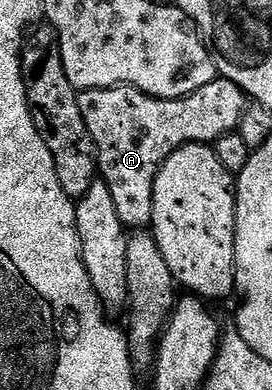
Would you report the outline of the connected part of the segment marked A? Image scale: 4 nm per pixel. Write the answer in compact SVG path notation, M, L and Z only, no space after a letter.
M216 78L212 82L208 82L208 86L204 86L200 90L196 90L192 94L188 94L184 98L176 98L175 100L158 100L154 96L149 96L141 92L139 88L131 88L129 86L119 86L116 88L93 88L87 92L79 91L78 101L80 102L80 114L84 114L84 122L88 126L88 134L92 134L92 142L94 148L98 152L98 170L100 178L108 186L108 191L112 193L112 199L116 202L116 214L120 214L120 222L128 230L146 230L153 225L154 222L154 180L158 177L158 172L162 169L162 164L176 150L180 150L185 144L209 144L213 145L221 136L231 135L239 127L242 115L245 114L248 107L248 97L242 91L240 86L236 86L236 82L231 80L223 80Z

